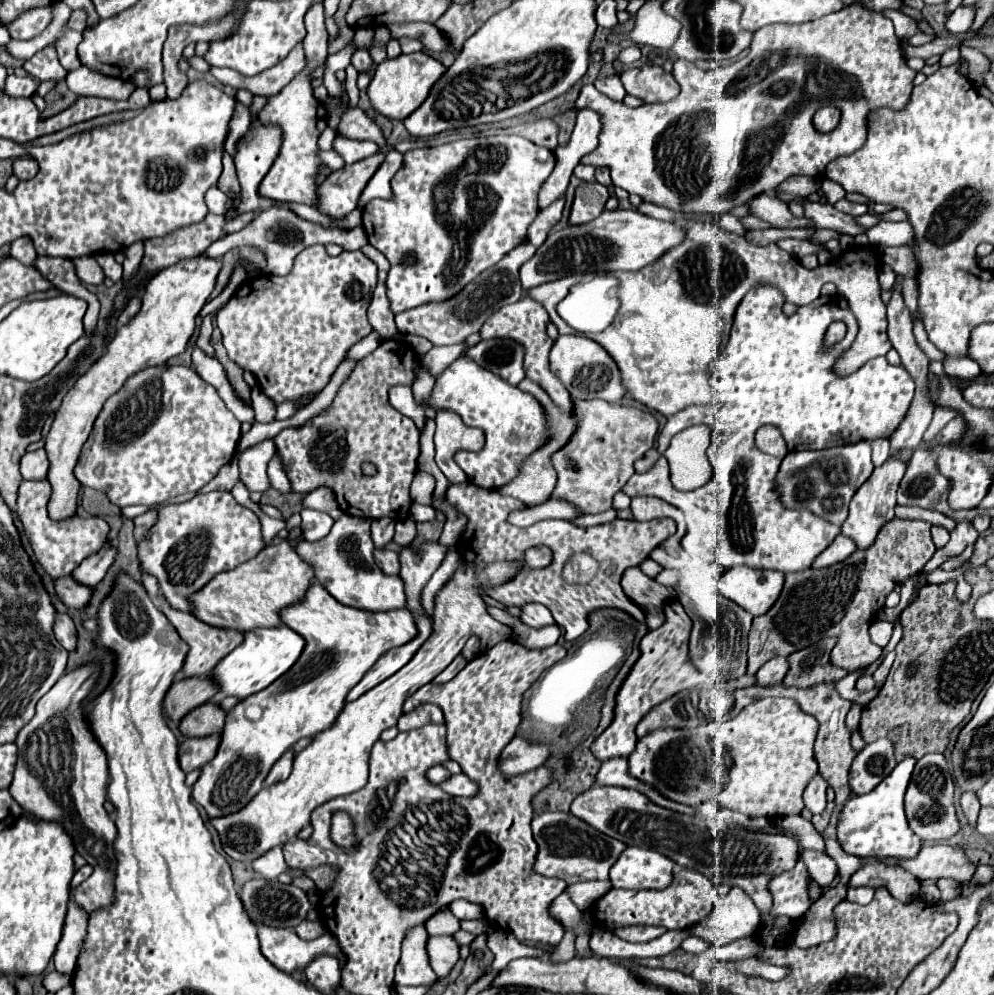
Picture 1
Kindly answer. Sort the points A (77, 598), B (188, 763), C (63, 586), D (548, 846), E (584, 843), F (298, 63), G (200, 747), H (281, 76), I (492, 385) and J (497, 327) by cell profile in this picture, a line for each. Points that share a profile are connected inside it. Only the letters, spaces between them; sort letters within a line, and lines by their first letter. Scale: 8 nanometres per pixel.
A C
B G
D E
F H
I
J

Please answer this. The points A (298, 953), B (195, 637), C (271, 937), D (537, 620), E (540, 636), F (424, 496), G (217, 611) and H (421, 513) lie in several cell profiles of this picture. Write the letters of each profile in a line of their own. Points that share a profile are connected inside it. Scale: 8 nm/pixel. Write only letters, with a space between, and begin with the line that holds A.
A C
B
D
E
F
G
H

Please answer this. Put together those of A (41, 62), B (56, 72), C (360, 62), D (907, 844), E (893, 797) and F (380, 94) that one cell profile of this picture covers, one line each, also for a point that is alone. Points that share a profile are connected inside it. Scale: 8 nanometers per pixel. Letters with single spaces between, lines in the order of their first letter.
A B
C
D E
F

